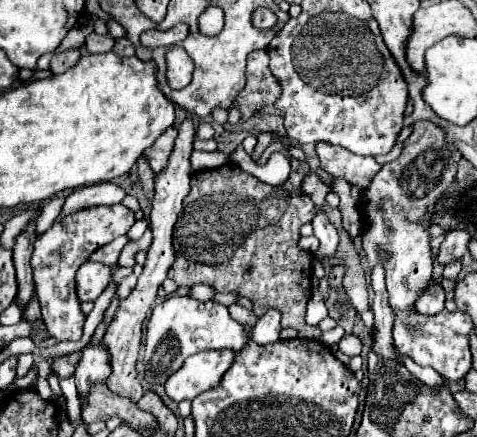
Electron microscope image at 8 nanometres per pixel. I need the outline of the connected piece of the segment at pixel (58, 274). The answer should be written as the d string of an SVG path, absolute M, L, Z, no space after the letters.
M123 204L93 206L79 210L77 214L67 216L61 222L55 222L45 234L41 234L35 240L35 250L31 258L35 288L41 304L43 322L47 326L47 332L55 340L75 342L83 336L85 314L81 312L81 304L75 294L75 272L79 270L79 266L87 262L97 248L109 244L117 236L127 234L133 224L135 224L135 212Z

